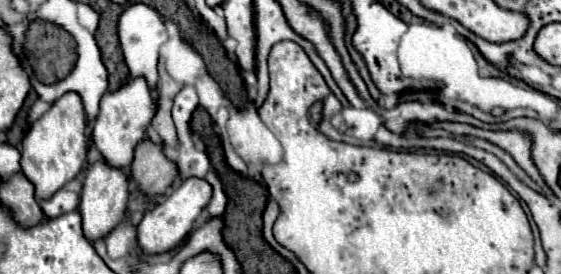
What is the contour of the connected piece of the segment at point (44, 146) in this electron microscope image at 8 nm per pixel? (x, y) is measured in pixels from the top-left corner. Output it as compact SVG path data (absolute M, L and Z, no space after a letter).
M66 92L48 112L44 112L22 140L22 172L36 186L38 198L50 198L64 184L68 184L86 162L86 114L82 98L76 92Z

